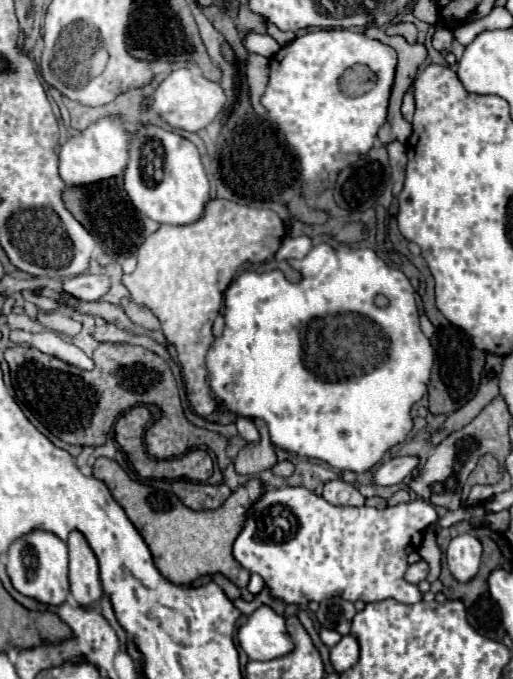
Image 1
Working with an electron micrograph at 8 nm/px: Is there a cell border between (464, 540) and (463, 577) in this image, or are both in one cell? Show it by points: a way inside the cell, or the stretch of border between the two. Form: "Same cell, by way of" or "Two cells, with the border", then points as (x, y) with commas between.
Same cell, by way of (468, 573)

